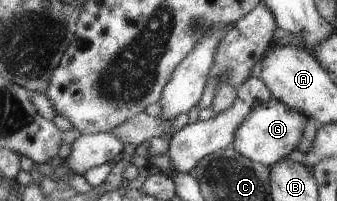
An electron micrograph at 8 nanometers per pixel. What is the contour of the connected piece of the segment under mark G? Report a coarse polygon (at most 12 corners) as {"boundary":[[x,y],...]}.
{"boundary":[[273,96],[232,146],[270,166],[296,150],[306,114]]}

